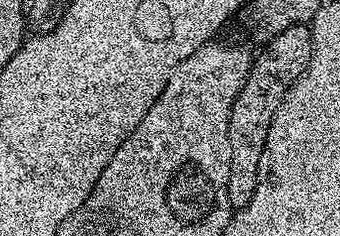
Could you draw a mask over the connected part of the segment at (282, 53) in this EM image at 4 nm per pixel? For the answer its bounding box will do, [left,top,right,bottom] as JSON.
[227,25,313,210]

